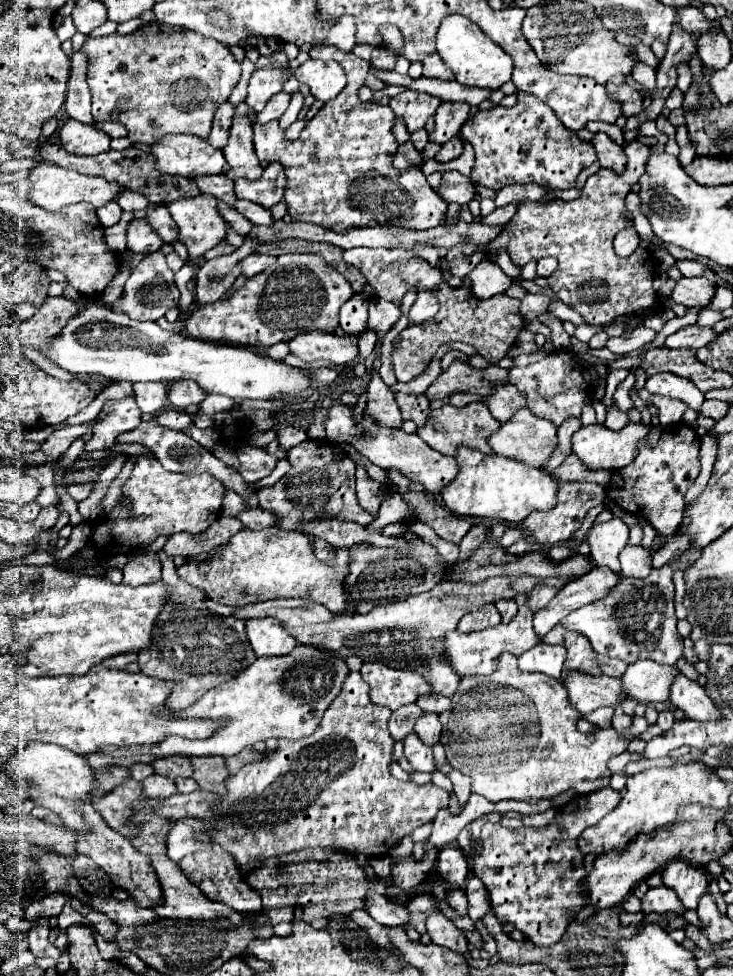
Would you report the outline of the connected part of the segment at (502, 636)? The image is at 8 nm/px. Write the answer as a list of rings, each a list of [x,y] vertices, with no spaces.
[[[519,593],[515,597],[515,603],[519,607],[517,617],[509,623],[509,625],[497,625],[485,631],[475,631],[475,633],[461,633],[461,631],[449,631],[443,639],[439,639],[439,643],[443,645],[443,657],[447,661],[447,665],[459,675],[459,677],[467,677],[467,675],[489,675],[495,669],[495,657],[503,651],[509,651],[513,655],[521,655],[525,653],[525,649],[531,649],[533,645],[537,645],[537,641],[541,641],[531,625],[531,617],[533,611],[527,605],[529,595],[527,593]]]

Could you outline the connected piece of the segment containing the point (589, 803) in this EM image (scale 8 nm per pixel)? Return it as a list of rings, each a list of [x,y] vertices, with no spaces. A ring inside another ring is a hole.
[[[611,787],[579,795],[563,805],[555,819],[541,829],[523,827],[507,829],[499,823],[485,823],[481,829],[481,853],[471,855],[473,875],[477,875],[491,901],[491,909],[499,921],[513,923],[529,941],[549,947],[561,939],[565,927],[581,905],[577,885],[585,879],[583,857],[573,857],[573,843],[591,825],[597,825],[619,803],[619,793]]]

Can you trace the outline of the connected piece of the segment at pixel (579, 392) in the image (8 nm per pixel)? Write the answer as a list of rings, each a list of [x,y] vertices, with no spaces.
[[[557,349],[547,353],[547,357],[537,363],[509,369],[509,383],[525,393],[527,407],[533,415],[551,421],[555,427],[561,427],[563,421],[571,417],[581,417],[585,399],[591,395],[591,385],[585,383],[583,371],[585,367],[575,357],[571,357],[567,349]]]

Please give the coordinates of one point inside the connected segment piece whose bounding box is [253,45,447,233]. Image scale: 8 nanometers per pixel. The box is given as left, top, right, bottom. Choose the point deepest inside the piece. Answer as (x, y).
(340, 171)

